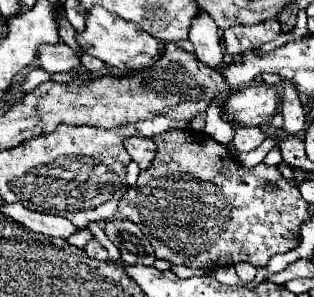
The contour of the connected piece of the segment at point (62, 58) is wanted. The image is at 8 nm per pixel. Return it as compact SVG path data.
M61 40L55 46L39 46L37 48L39 66L51 74L77 70L79 78L91 78L91 74L81 66L79 56Z

